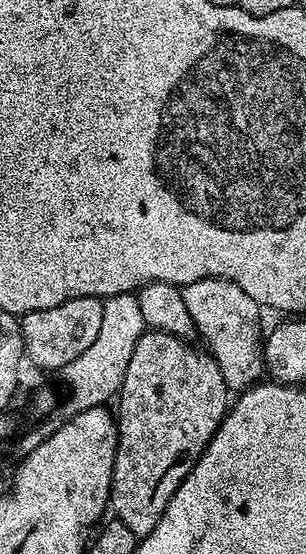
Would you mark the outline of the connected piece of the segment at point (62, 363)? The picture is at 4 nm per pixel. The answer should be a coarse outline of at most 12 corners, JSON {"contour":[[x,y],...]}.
{"contour":[[78,296],[19,319],[40,370],[72,365],[98,337],[103,301]]}

